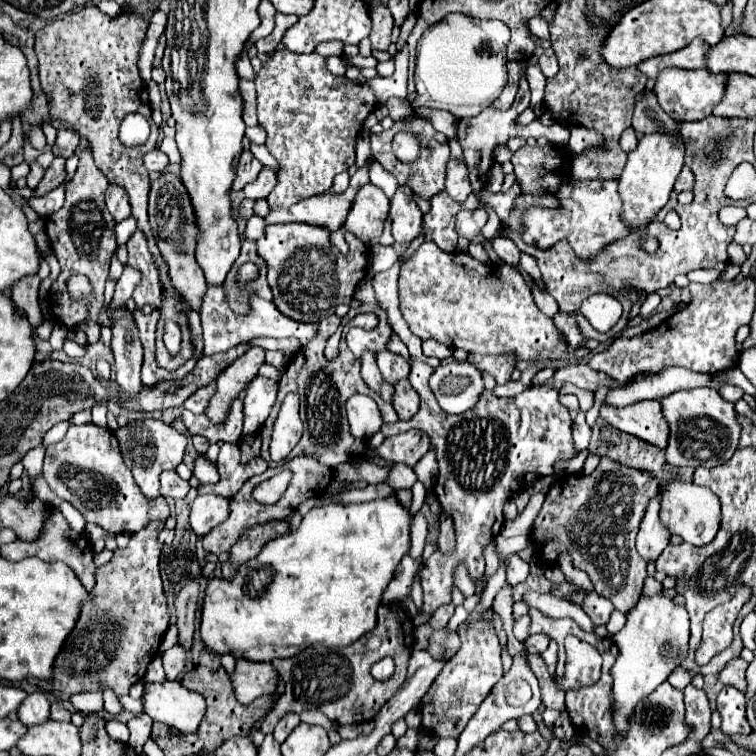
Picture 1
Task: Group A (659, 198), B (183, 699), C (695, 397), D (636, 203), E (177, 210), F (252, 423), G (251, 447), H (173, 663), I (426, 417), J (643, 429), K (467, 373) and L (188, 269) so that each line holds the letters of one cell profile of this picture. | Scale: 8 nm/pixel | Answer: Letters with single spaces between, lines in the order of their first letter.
A D
B
C
E L
F
G
H
I
J
K

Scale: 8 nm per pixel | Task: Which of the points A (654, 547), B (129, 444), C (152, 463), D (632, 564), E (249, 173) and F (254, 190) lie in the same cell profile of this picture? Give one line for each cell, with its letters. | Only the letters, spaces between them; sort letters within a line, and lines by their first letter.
A
B C
D
E
F

